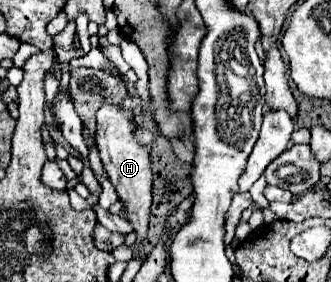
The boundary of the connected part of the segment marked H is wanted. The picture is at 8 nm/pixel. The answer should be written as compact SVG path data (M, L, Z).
M101 106L97 110L97 150L101 154L101 162L109 174L113 188L117 190L127 220L133 224L137 240L143 242L147 238L149 226L149 208L151 208L151 158L149 152L135 140L133 136L133 112L123 106Z

